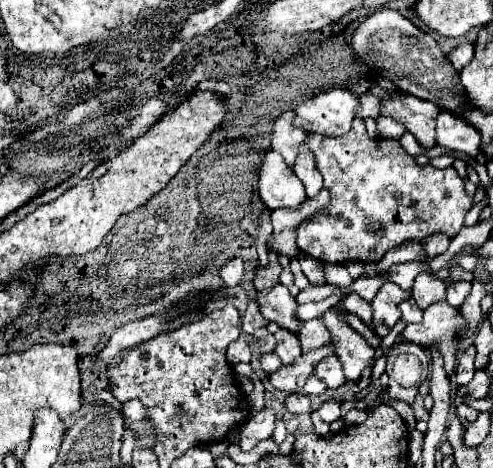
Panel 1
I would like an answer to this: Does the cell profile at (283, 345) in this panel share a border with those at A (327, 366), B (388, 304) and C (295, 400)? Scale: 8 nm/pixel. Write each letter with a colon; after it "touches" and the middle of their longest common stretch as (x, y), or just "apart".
A: apart
B: apart
C: apart

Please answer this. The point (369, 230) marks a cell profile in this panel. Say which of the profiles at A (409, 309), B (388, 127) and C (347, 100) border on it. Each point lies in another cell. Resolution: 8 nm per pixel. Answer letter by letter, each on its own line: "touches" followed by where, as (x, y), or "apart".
A: apart
B: touches (387, 138)
C: touches (318, 133)

